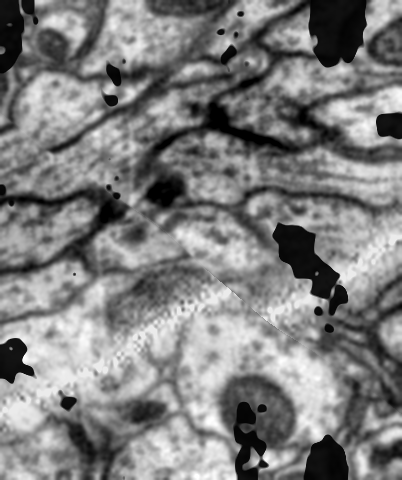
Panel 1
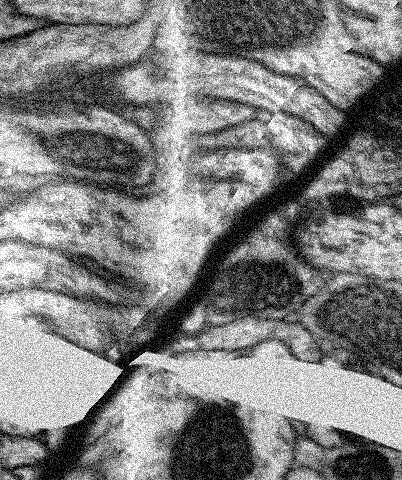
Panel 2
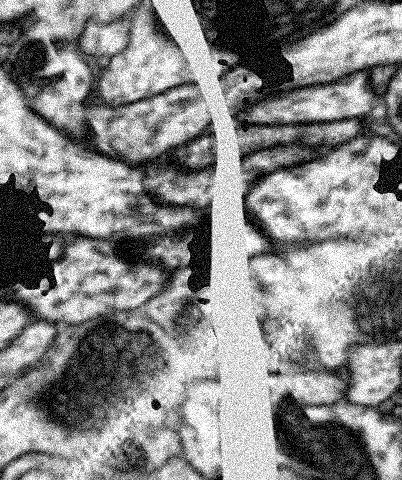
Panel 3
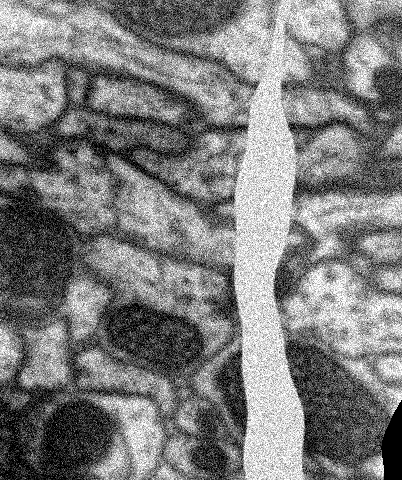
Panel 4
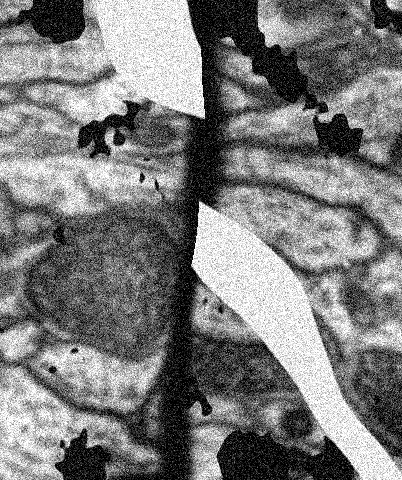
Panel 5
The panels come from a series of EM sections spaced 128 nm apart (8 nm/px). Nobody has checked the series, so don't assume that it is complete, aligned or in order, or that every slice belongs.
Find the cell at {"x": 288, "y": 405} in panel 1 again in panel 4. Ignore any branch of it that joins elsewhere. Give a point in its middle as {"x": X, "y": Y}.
{"x": 119, "y": 439}

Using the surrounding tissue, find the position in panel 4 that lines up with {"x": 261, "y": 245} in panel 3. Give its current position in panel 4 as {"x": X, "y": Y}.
{"x": 155, "y": 242}

